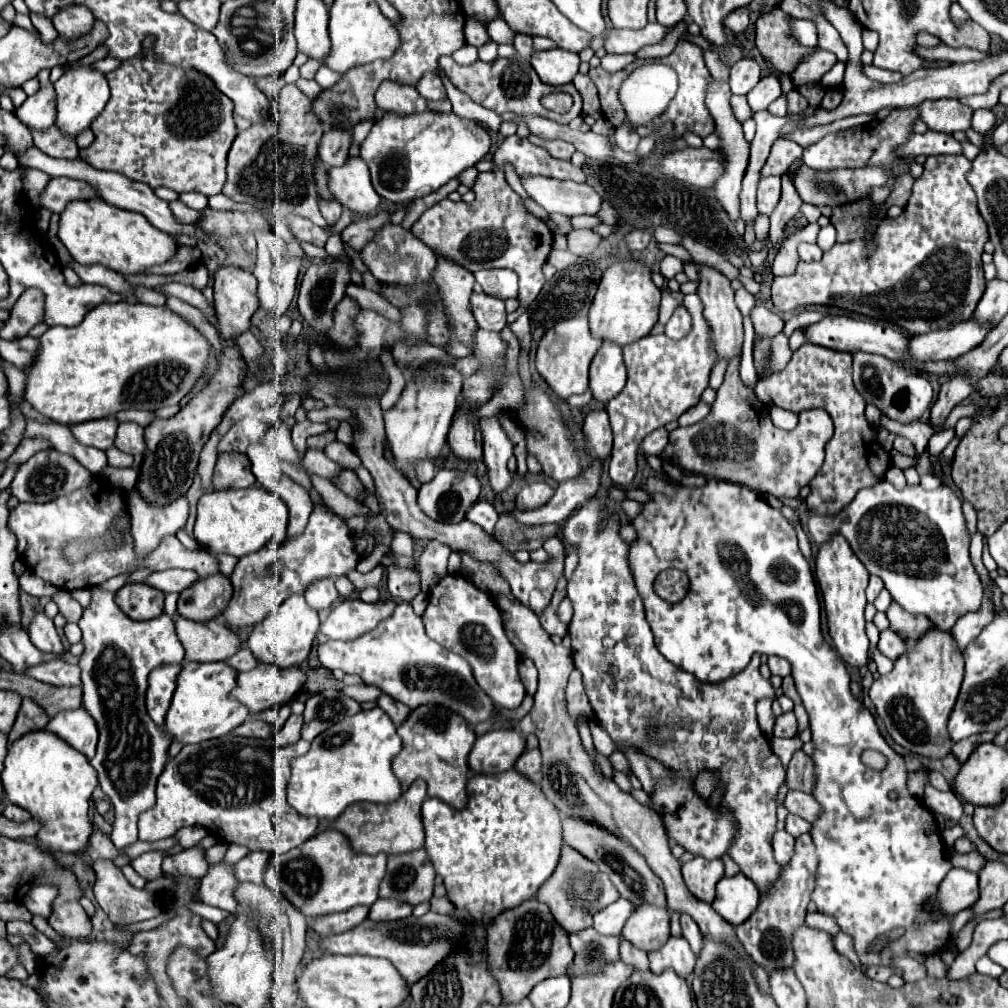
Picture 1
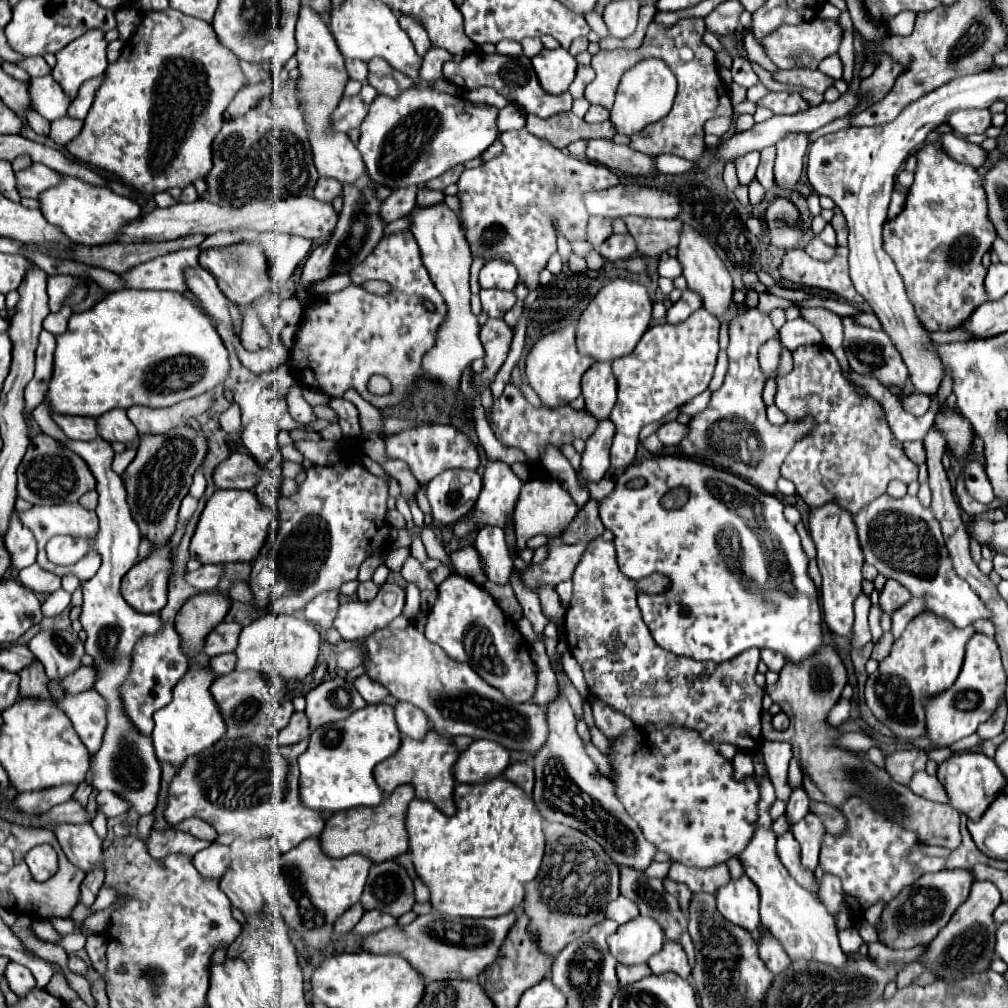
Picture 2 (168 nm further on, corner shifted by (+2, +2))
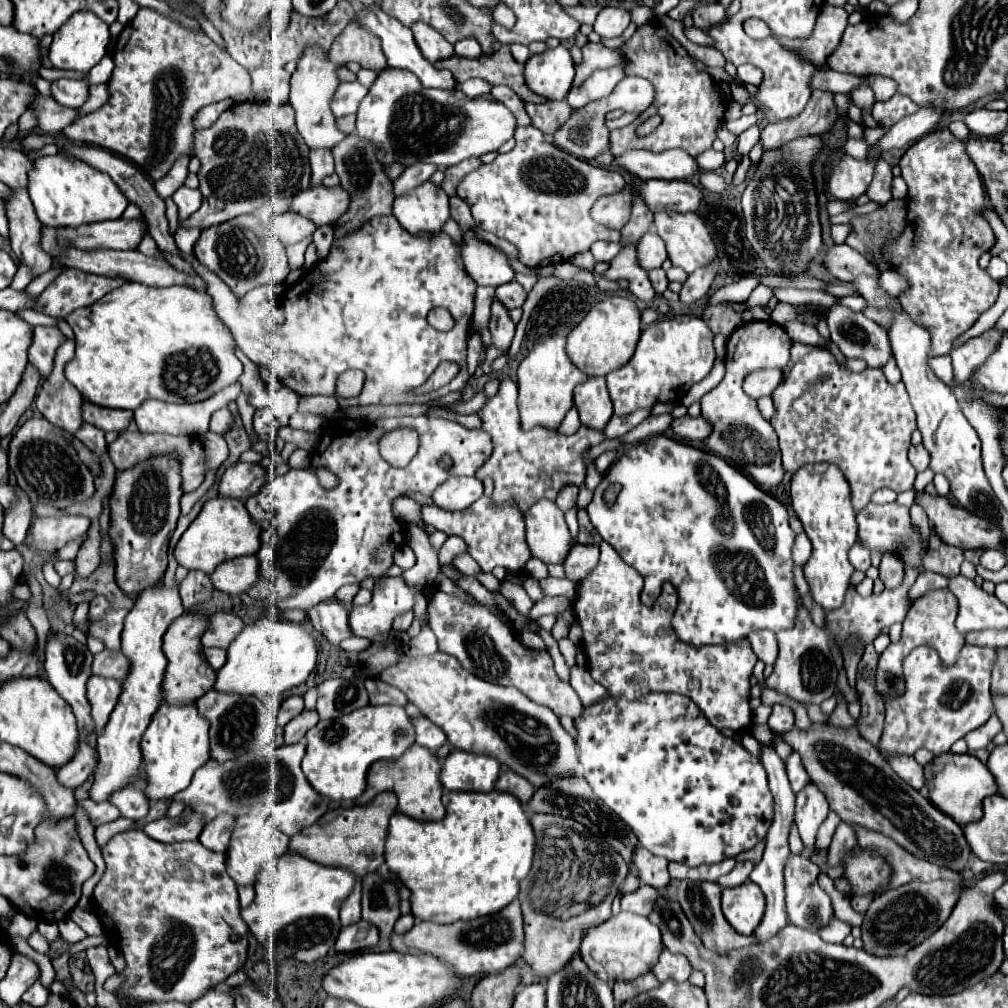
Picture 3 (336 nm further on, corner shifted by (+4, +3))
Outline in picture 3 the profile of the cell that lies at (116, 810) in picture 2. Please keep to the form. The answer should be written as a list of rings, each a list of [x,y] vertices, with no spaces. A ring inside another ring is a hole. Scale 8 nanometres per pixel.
[[[127,785],[127,787],[117,789],[109,797],[109,803],[121,811],[121,817],[129,817],[133,821],[141,819],[149,811],[149,803],[147,803],[145,793],[141,789],[137,789],[135,785]]]

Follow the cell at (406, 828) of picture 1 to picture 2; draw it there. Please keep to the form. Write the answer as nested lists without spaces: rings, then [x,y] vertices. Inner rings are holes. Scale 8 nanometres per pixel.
[[[405,784],[397,786],[397,790],[393,790],[393,794],[375,808],[353,808],[335,812],[327,820],[319,836],[321,848],[331,858],[343,858],[345,854],[365,854],[365,858],[369,858],[375,864],[397,858],[409,848],[409,838],[405,832],[405,810],[413,798],[415,798],[413,788]]]

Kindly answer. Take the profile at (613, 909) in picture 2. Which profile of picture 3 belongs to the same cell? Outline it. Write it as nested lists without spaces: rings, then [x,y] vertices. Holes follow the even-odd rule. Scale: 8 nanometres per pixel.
[[[641,885],[639,889],[627,893],[621,899],[621,911],[631,911],[637,915],[649,915],[651,905],[655,903],[655,893],[657,893],[657,889],[651,889],[649,885]]]

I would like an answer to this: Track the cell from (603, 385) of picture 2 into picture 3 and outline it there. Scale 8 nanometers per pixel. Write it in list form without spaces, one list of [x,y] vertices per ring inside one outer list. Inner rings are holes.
[[[589,377],[585,383],[577,385],[575,407],[579,409],[583,425],[595,425],[595,429],[601,431],[613,415],[613,405],[605,377]]]

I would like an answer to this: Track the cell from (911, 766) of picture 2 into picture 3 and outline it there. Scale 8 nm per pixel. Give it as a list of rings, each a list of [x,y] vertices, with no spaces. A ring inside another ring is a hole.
[[[965,645],[953,669],[943,669],[943,665],[939,665],[939,655],[933,649],[913,649],[907,655],[907,661],[903,661],[907,689],[903,697],[887,701],[885,705],[889,717],[885,719],[883,735],[877,745],[883,759],[899,755],[911,757],[917,749],[929,749],[935,755],[943,755],[955,741],[987,723],[993,715],[989,683],[995,659],[997,651],[991,647]]]

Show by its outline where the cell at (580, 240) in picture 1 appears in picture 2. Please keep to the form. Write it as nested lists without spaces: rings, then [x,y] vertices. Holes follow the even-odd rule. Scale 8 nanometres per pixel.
[[[591,216],[589,220],[589,242],[593,248],[599,248],[613,234],[613,220]]]

